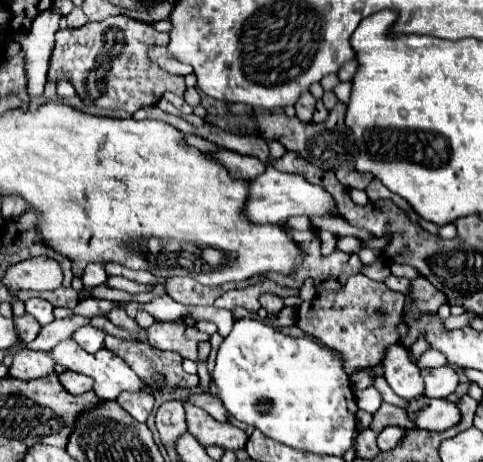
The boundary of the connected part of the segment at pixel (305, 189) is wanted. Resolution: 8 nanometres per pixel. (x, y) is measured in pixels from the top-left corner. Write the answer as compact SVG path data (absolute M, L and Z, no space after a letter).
M268 166L268 170L264 174L260 174L258 178L254 178L250 182L250 198L248 198L248 206L246 206L246 214L250 214L250 220L256 224L264 224L264 222L282 222L290 216L340 216L336 200L332 198L330 192L326 192L322 186L308 182L302 174L288 174L288 172L280 172L274 170L272 166Z

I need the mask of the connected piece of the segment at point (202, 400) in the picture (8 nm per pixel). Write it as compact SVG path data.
M190 394L188 396L188 402L206 410L212 418L216 420L228 420L226 418L226 410L222 406L222 402L218 400L218 396L210 396L210 394Z

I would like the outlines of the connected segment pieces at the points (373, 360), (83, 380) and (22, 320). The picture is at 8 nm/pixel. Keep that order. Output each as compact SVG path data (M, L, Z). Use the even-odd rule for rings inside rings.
M354 274L348 278L346 286L340 292L322 292L316 294L306 310L298 308L296 326L304 332L320 338L326 346L342 352L346 364L344 370L352 374L358 368L378 366L384 350L390 344L396 344L396 318L400 316L400 294L387 288L384 282L376 282L364 274ZM376 310L384 310L386 316L380 318Z
M66 370L60 374L60 382L64 384L64 388L70 392L70 394L82 394L86 390L92 390L92 378L80 374L80 372L72 372L72 370Z
M32 314L14 316L14 326L16 326L22 342L32 342L40 332L40 324L36 322L36 318L32 318Z

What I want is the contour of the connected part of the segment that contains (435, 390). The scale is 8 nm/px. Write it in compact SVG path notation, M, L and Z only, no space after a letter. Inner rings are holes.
M450 366L440 368L422 368L424 394L430 398L446 398L458 386L458 374Z

